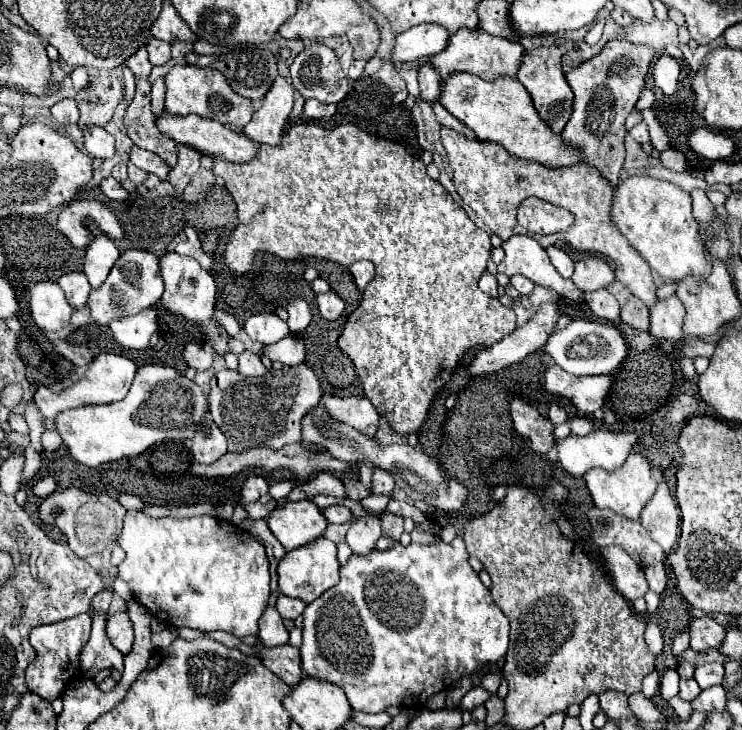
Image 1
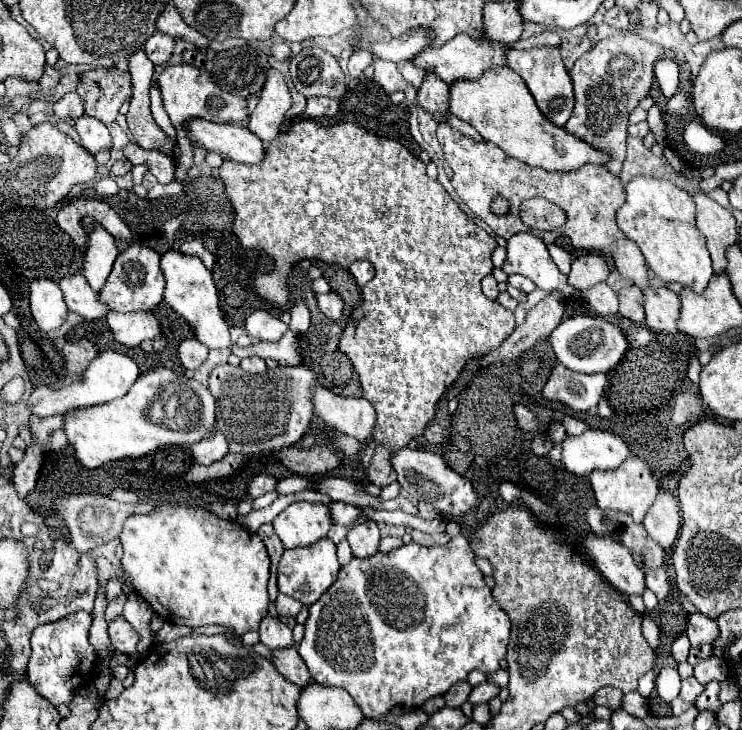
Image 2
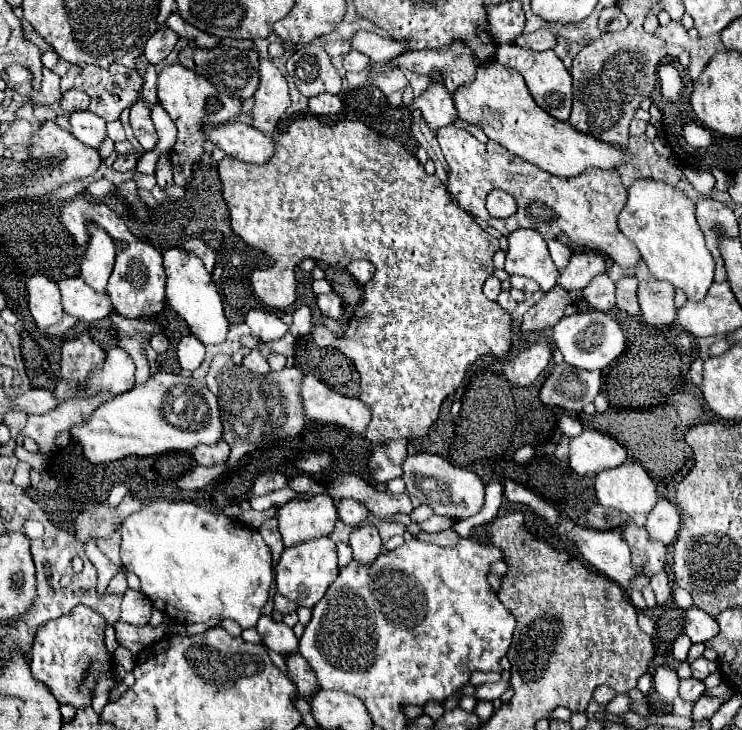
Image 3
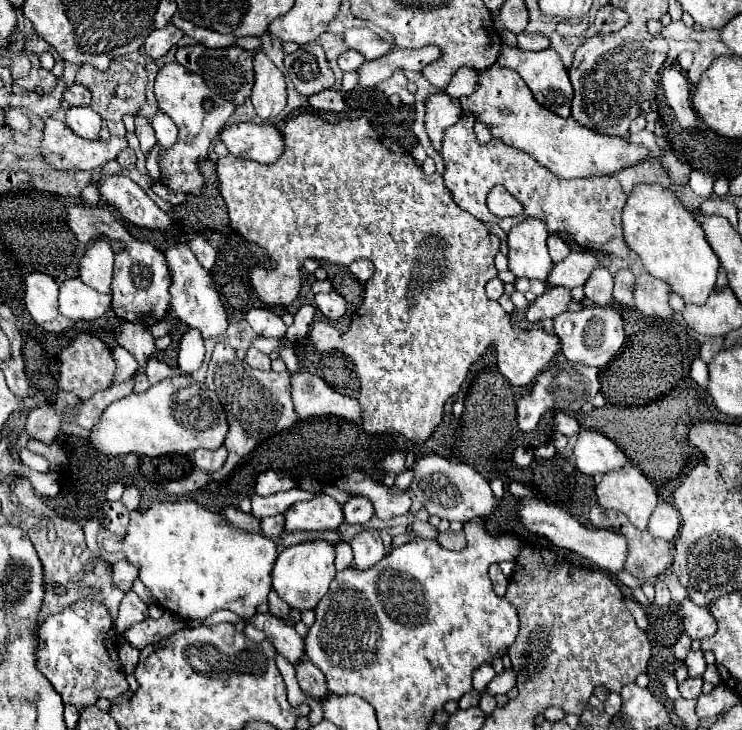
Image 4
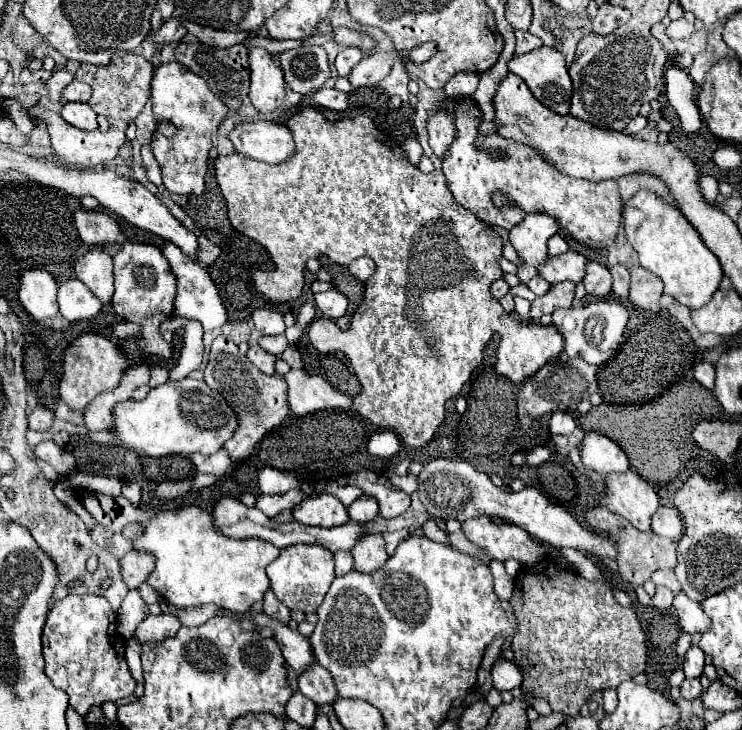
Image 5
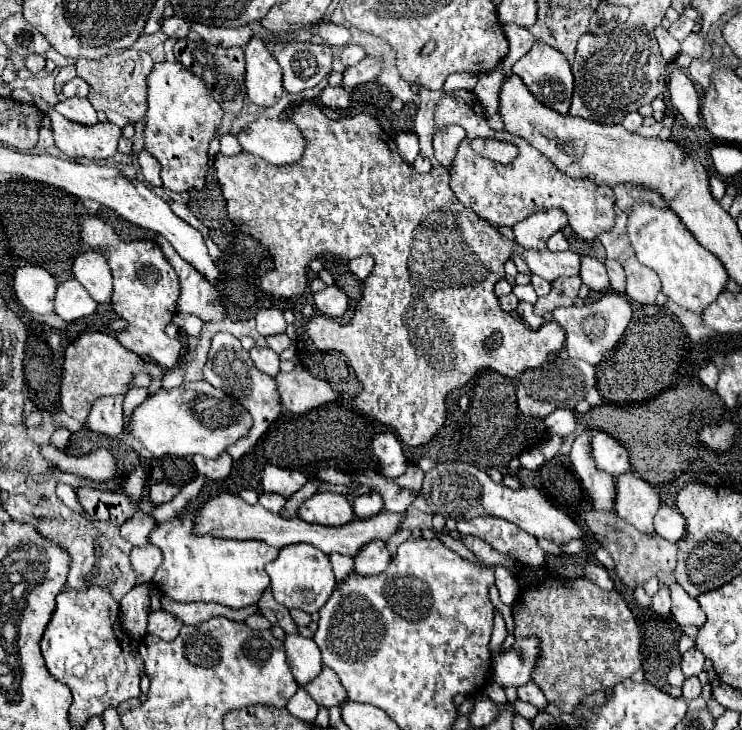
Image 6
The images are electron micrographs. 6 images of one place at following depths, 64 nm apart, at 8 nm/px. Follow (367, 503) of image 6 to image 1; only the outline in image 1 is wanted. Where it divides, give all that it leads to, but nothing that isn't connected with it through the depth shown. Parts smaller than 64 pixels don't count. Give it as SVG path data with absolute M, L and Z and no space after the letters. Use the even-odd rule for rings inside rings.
M336 504L336 506L328 506L322 510L324 518L330 522L330 524L344 524L348 520L352 520L352 512L350 508L346 508L344 504Z

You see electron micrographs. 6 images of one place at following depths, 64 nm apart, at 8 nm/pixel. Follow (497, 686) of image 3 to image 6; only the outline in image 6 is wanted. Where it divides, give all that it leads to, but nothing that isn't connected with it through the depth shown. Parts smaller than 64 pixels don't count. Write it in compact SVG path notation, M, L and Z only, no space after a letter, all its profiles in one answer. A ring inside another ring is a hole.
M534 638L516 640L510 652L500 652L492 658L492 680L500 688L524 686L530 680L530 672L536 664L538 642Z

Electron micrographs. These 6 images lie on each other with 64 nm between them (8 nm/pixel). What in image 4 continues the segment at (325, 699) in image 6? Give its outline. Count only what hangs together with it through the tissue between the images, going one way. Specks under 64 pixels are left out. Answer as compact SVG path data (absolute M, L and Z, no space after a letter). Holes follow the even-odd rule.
M302 660L302 662L294 664L294 668L296 668L296 680L304 694L308 694L314 700L320 700L322 696L328 694L324 676L314 664L310 664L308 660Z

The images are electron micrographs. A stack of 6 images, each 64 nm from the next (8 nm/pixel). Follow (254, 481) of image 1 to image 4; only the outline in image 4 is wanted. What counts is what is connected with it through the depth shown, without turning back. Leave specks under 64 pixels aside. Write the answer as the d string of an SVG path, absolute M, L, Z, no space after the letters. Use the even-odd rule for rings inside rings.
M268 470L268 472L258 476L256 494L258 496L270 496L270 494L276 494L276 492L282 492L282 490L290 490L294 486L296 486L296 482L288 474Z

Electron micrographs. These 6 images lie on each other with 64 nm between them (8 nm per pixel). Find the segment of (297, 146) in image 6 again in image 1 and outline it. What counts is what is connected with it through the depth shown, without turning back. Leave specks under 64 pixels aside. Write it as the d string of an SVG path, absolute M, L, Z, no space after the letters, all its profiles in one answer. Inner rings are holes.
M164 110L158 116L154 116L154 122L156 122L156 128L164 136L168 136L170 140L174 140L178 144L192 146L200 154L220 158L220 160L228 160L228 162L248 162L256 156L258 146L250 138L246 138L246 134L234 132L234 130L218 124L216 120L206 120L206 118L200 118L200 116L194 116L194 114L192 116L174 116L174 114Z

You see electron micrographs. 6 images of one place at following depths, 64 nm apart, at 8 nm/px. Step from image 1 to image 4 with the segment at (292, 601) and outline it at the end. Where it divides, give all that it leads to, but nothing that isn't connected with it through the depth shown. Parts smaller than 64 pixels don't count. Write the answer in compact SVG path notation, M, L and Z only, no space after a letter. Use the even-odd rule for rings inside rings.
M276 590L270 592L270 596L268 596L268 604L270 604L270 614L274 614L276 618L288 618L290 606L276 594Z

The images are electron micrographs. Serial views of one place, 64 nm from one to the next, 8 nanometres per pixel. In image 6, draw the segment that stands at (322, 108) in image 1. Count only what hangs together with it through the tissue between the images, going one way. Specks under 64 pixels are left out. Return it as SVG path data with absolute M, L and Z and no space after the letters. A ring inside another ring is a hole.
M328 86L318 94L318 102L328 106L328 108L348 108L350 106L350 96L344 88Z

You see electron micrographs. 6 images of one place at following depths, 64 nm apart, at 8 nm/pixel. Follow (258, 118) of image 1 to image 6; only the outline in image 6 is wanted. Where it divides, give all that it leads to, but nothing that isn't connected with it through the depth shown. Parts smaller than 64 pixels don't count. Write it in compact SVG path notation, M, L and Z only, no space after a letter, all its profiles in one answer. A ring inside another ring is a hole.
M252 38L246 48L246 94L248 98L262 106L274 106L282 94L282 68L278 66L276 58L268 52L260 38Z

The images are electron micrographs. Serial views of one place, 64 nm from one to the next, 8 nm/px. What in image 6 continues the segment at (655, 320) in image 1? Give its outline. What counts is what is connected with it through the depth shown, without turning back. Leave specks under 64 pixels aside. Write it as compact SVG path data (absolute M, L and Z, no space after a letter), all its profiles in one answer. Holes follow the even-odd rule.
M630 256L624 262L626 270L626 294L630 300L652 306L656 302L656 296L660 292L660 280L658 274L654 274L650 268L640 264L636 256Z

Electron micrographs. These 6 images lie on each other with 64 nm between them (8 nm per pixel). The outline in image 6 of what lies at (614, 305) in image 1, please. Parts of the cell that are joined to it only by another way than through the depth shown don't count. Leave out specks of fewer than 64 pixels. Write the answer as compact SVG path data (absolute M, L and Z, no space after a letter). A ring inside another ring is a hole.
M582 256L582 268L580 268L580 278L582 282L592 290L592 292L608 292L610 280L606 274L606 268L602 262L590 256Z

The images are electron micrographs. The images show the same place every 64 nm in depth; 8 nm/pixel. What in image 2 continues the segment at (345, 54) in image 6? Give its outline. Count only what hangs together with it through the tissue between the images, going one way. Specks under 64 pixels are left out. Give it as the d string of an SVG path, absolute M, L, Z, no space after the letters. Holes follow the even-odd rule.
M354 50L354 54L350 56L350 62L348 62L348 72L352 78L358 78L362 74L362 70L366 66L372 64L372 54L368 50Z

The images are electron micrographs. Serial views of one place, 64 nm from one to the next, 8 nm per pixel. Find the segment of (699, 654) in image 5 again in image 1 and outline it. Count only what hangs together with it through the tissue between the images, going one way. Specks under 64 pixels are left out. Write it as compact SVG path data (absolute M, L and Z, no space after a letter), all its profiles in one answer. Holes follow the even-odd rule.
M702 664L696 668L696 682L702 690L710 688L710 686L716 686L722 682L722 674L724 674L724 668L720 664Z

